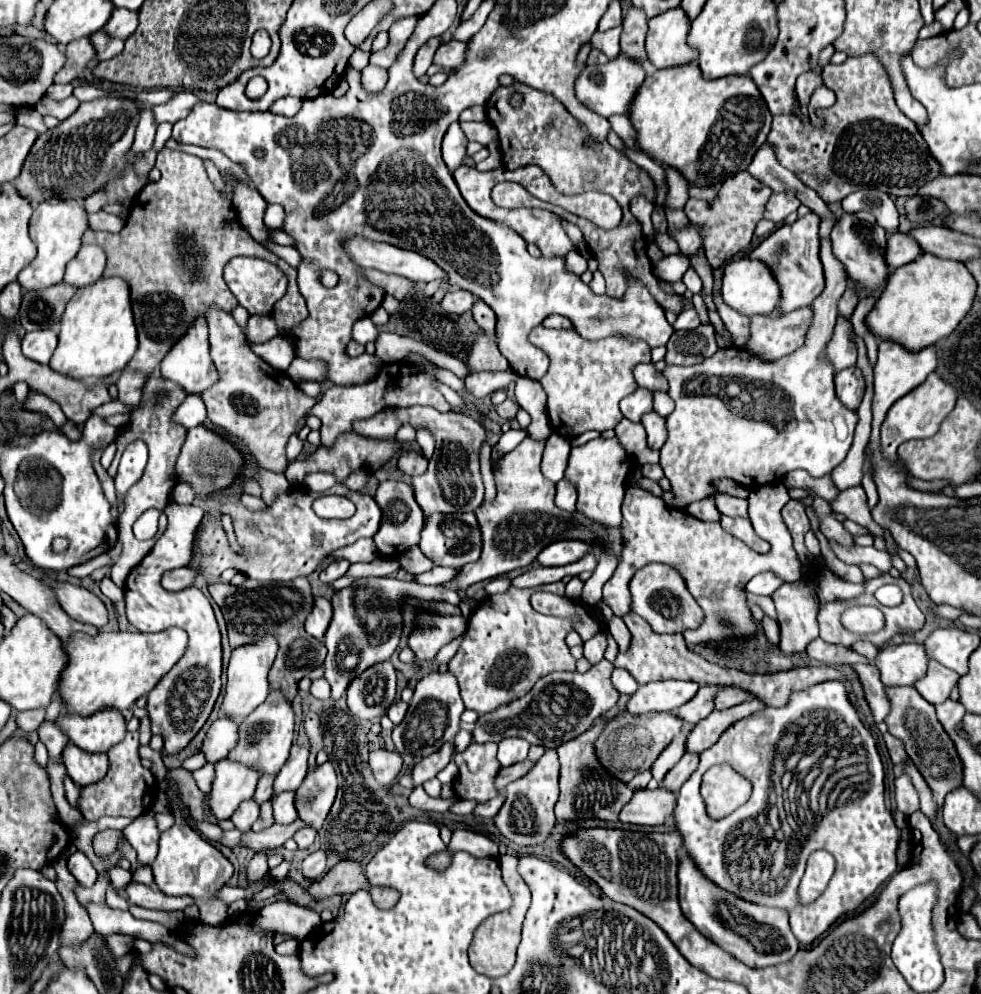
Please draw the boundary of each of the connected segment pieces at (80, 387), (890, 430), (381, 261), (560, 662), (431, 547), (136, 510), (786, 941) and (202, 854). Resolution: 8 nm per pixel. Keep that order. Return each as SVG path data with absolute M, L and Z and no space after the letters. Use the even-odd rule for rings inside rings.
M11 329L5 331L3 357L5 357L7 365L9 365L7 377L1 379L1 381L5 383L5 387L13 387L17 381L25 381L31 391L39 391L39 393L47 395L49 399L53 399L55 403L59 403L59 407L61 407L61 411L65 413L65 417L67 417L69 421L77 423L77 425L79 425L81 421L87 421L87 417L91 415L91 409L95 409L95 407L99 407L99 405L103 405L103 403L112 400L108 389L109 385L117 383L117 379L119 379L117 375L105 377L105 379L101 379L101 381L97 381L97 383L93 383L93 385L85 385L85 383L75 381L75 379L69 379L69 377L65 377L65 375L57 375L49 365L41 365L41 363L35 363L35 361L23 357L23 353L21 353L21 343L19 343L19 341L21 341L21 339L19 339L19 335L17 335L15 331L11 331Z
M931 373L925 379L925 383L921 383L921 387L915 387L909 395L895 401L893 407L889 409L883 425L881 425L881 447L883 447L885 459L891 461L893 465L899 465L903 472L908 475L907 469L897 457L897 447L909 439L933 437L937 433L941 421L953 411L955 401L957 401L957 391L951 385L947 385L937 373Z
M349 237L343 241L345 253L353 257L353 261L359 267L365 269L379 269L383 273L393 273L399 277L407 277L411 281L435 281L435 279L447 279L445 271L437 267L427 257L393 247L389 243L373 243L365 237Z
M557 581L535 589L509 587L501 595L491 595L479 601L469 617L467 635L457 655L451 659L449 669L459 681L465 707L479 715L497 709L501 703L523 697L537 679L553 671L575 671L575 659L565 643L567 633L573 629L571 621L537 613L529 603L533 591L565 593L565 583Z
M453 513L453 515L431 515L421 531L419 549L435 563L443 567L463 567L477 561L481 555L481 531L477 517L473 513Z
M151 375L147 381L145 381L145 387L143 387L143 395L141 395L141 403L135 411L131 411L131 419L129 423L122 429L119 430L118 435L127 435L127 437L121 437L121 441L117 441L117 453L111 463L111 467L107 469L107 473L111 477L115 477L120 462L123 449L127 443L135 441L135 439L143 439L145 445L149 447L149 463L145 467L145 473L143 477L127 491L127 507L125 511L121 513L119 517L119 541L123 545L121 549L121 557L117 559L117 563L111 567L111 579L123 587L125 585L125 577L129 575L129 571L135 567L137 561L141 561L149 549L155 545L159 533L163 533L163 529L157 531L157 535L149 541L137 541L131 527L133 523L147 511L147 509L159 509L163 511L167 505L169 505L169 493L171 489L175 487L175 475L173 475L173 469L175 469L175 459L177 459L177 453L181 449L181 443L185 441L185 427L173 423L173 411L183 403L185 399L185 391L181 391L181 387L177 387L177 383L173 381L167 381L167 379L161 379L161 375ZM157 389L167 389L167 397L161 401L161 403L155 403L155 391Z
M683 855L679 863L679 903L683 915L697 927L701 935L749 967L779 965L789 961L799 951L799 943L789 929L787 913L783 909L759 907L719 889L707 877L703 877L701 871L697 871L695 863L687 855Z
M171 807L177 823L161 833L159 839L159 853L155 861L151 863L155 883L157 887L167 893L167 895L189 895L197 901L200 911L200 921L206 924L221 925L227 919L227 905L223 901L217 901L213 895L219 887L223 887L231 875L233 875L233 865L229 859L215 849L207 839L203 839L197 831L193 831L185 819L181 817L181 811L177 807Z

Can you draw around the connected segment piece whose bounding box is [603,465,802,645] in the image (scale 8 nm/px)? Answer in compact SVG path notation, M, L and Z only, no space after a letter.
M635 465L633 475L629 477L631 485L621 507L621 559L603 589L603 601L613 609L615 615L623 617L629 611L629 579L633 577L633 573L649 563L665 563L681 573L689 593L705 611L705 621L701 623L701 627L685 633L687 645L751 635L755 631L755 621L747 607L745 591L741 585L763 571L771 571L785 582L802 578L801 561L793 551L791 533L781 516L783 506L791 499L788 489L782 482L771 482L751 490L749 494L748 512L752 525L759 536L768 536L765 539L771 545L771 551L761 555L729 535L719 523L705 523L691 517L687 511L671 509L669 505L665 505L663 499L635 485L635 481L641 477L641 465Z

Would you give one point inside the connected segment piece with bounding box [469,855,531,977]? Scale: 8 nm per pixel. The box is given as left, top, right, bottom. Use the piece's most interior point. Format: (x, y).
(492, 952)

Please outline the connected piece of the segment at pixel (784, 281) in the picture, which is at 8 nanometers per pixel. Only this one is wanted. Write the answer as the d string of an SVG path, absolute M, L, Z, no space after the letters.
M807 213L799 217L791 225L781 225L765 237L751 253L751 259L761 259L763 263L769 263L769 269L773 271L773 277L777 279L777 285L781 287L781 299L779 299L779 313L785 315L789 311L813 305L813 299L821 295L825 287L823 279L823 267L819 259L819 217L813 213Z

